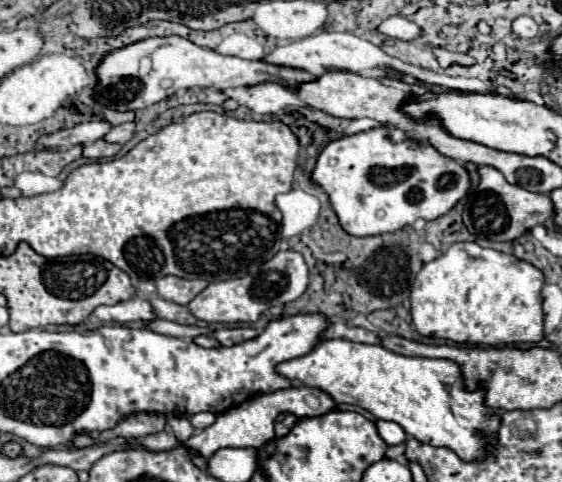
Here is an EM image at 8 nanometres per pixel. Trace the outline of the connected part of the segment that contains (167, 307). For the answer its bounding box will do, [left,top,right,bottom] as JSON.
[149,299,197,325]

